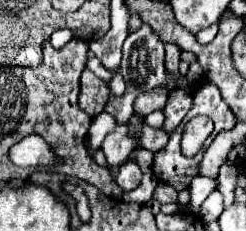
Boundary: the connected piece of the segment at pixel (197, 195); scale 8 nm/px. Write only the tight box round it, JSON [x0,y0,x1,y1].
[188,177,215,215]

